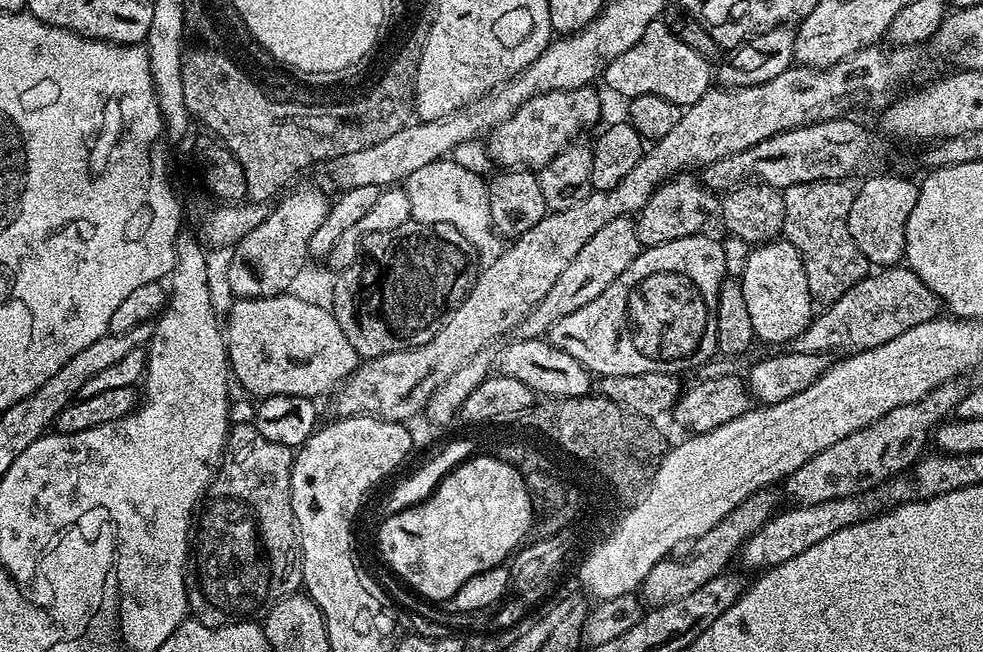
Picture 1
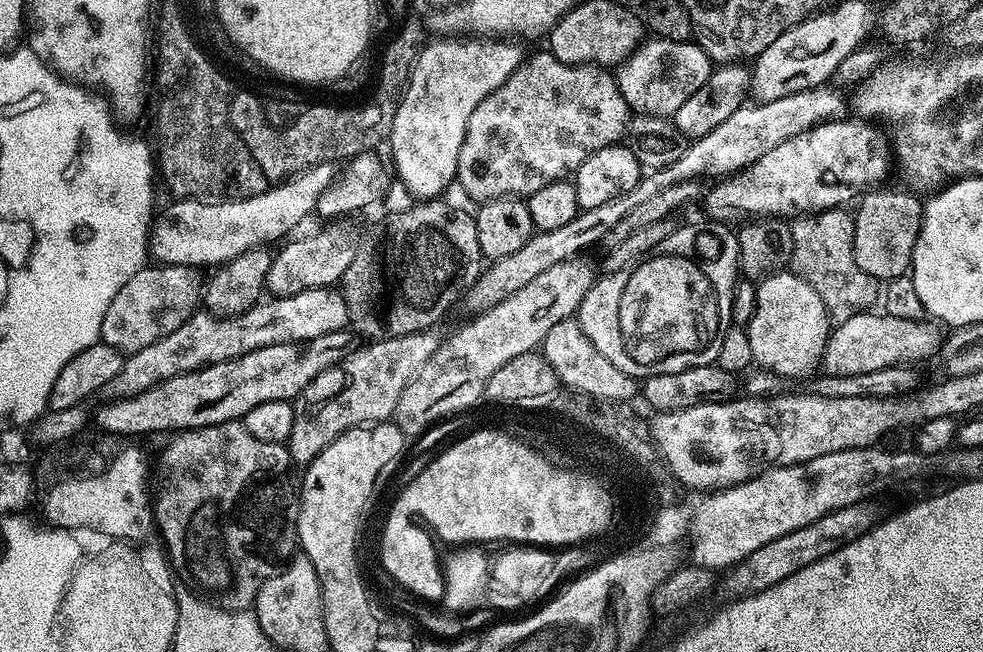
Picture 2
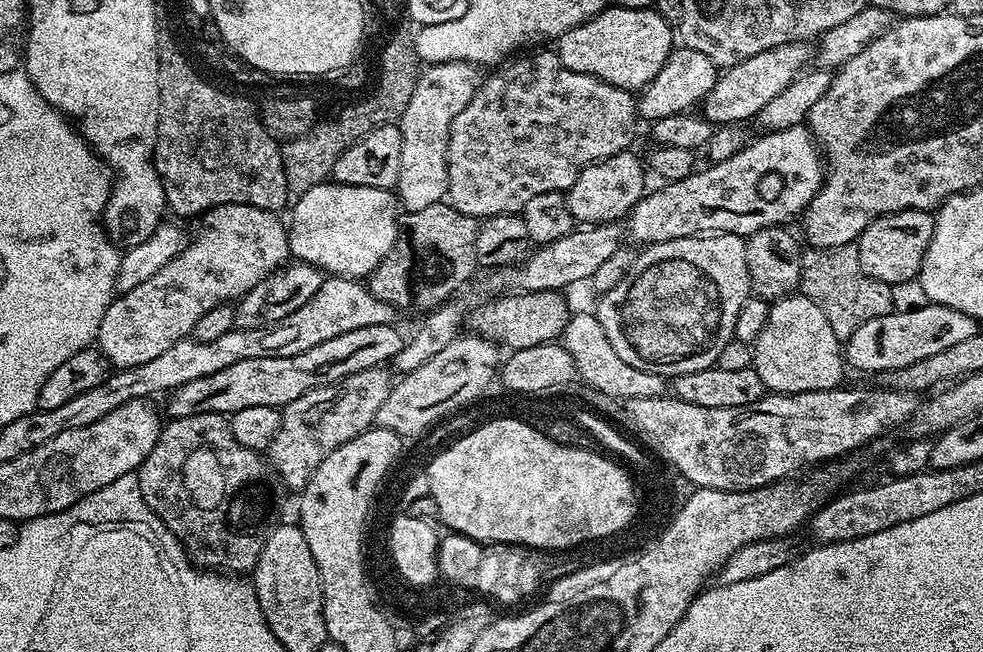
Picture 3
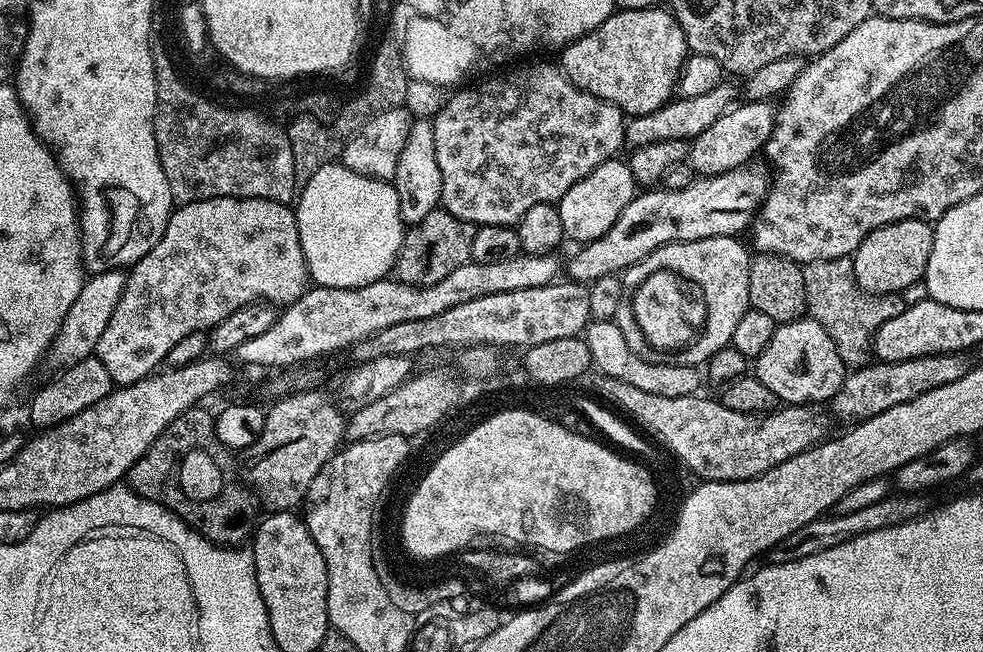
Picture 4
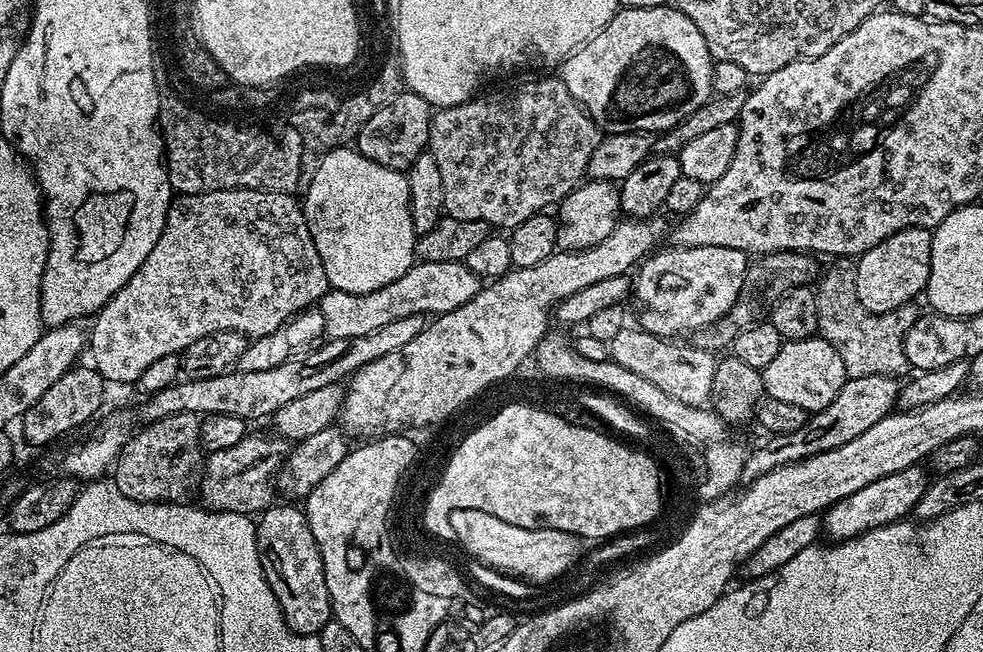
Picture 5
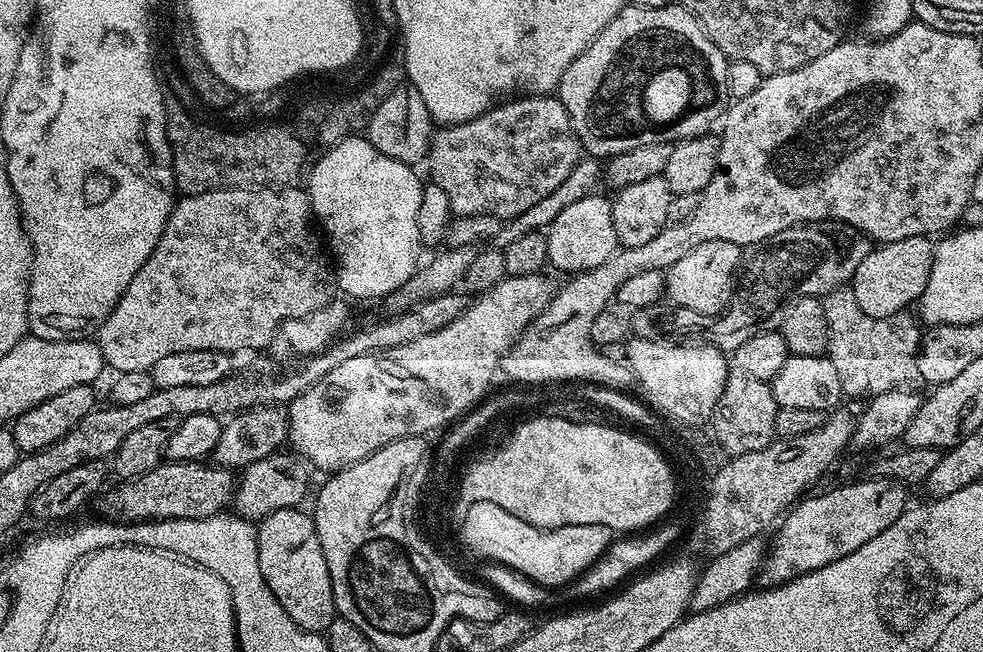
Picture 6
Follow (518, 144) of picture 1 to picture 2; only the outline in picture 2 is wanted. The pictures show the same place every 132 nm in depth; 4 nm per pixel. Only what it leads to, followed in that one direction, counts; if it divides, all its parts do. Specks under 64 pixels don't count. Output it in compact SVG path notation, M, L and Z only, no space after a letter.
M541 50L531 56L532 53L514 70L514 74L510 74L510 78L506 78L506 82L502 82L502 86L498 86L498 90L494 90L494 94L490 94L480 103L478 110L474 110L474 114L470 114L470 122L466 126L466 138L462 138L462 150L458 150L456 180L476 199L476 202L493 200L499 196L521 198L533 196L538 190L542 190L542 186L571 177L578 170L578 166L582 166L582 162L586 162L586 158L590 158L590 154L611 144L619 144L625 139L630 109L626 98L622 98L620 87L616 85L615 75L607 67L599 64L567 64L554 58L554 54L547 50Z

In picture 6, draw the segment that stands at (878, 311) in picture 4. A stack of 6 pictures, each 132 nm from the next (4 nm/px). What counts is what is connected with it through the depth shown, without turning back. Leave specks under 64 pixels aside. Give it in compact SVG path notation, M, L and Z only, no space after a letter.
M851 286L836 288L823 297L823 302L828 323L826 355L838 370L840 391L845 397L871 398L886 394L886 390L912 388L921 383L918 356L922 328L915 315L903 311L890 318L870 318L870 314L862 314Z

